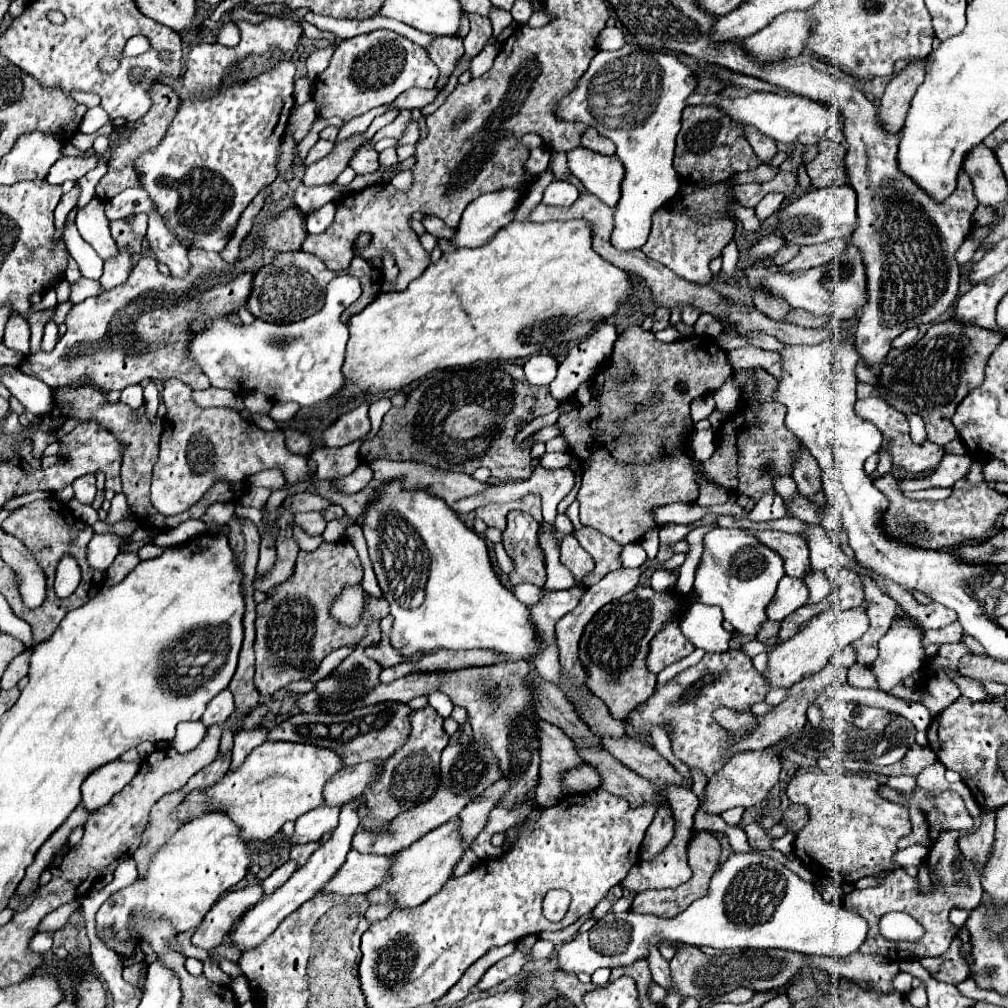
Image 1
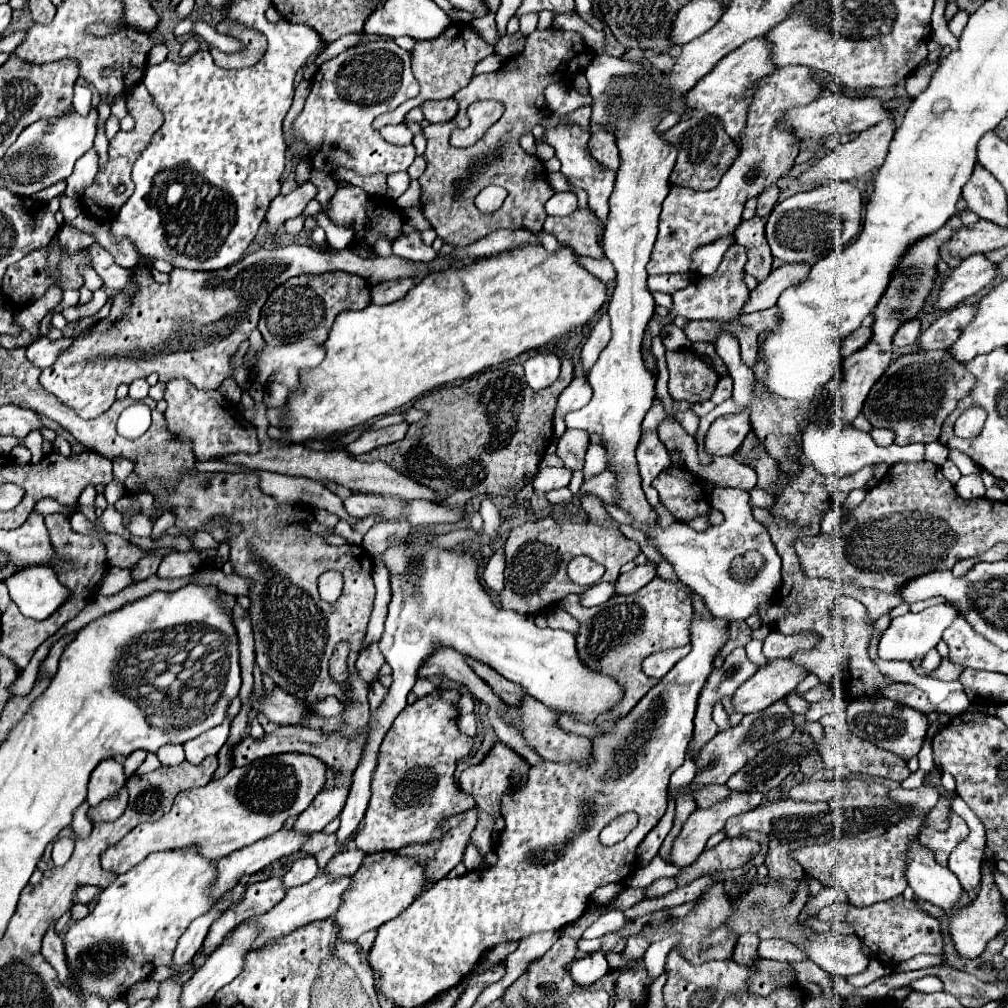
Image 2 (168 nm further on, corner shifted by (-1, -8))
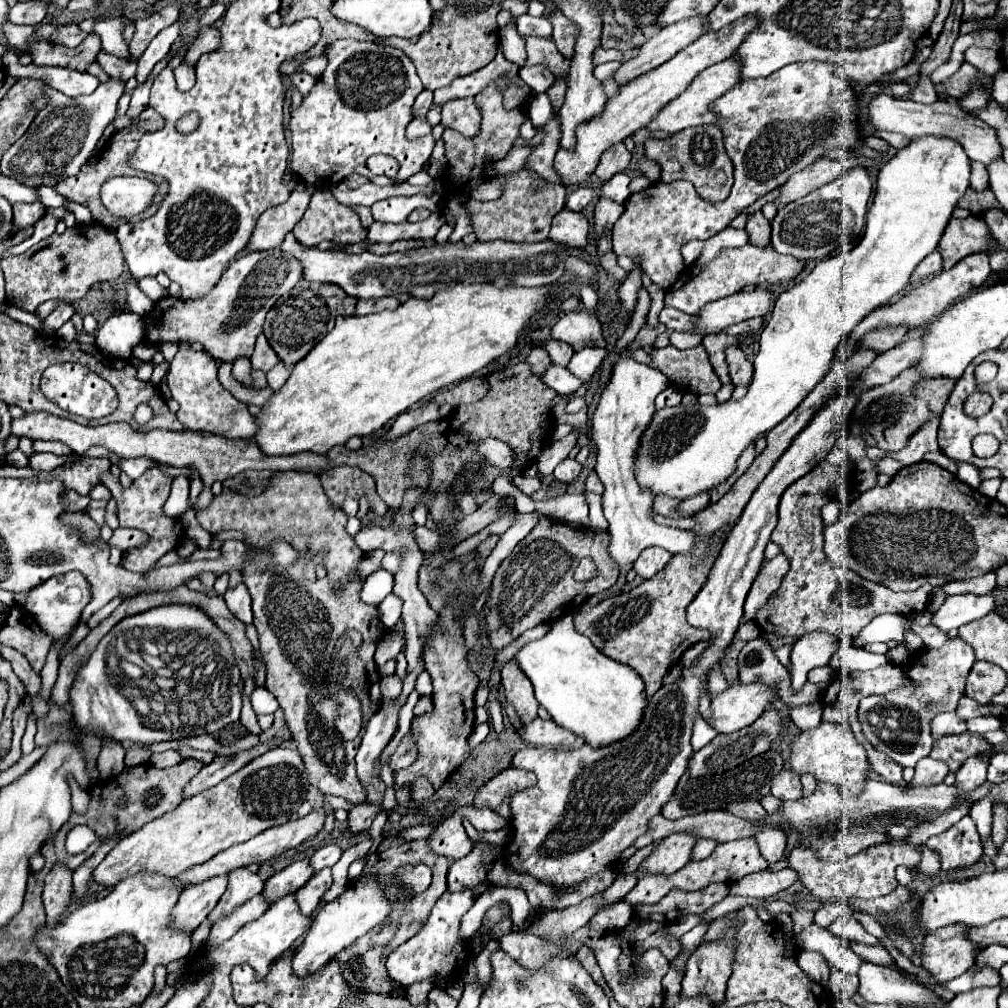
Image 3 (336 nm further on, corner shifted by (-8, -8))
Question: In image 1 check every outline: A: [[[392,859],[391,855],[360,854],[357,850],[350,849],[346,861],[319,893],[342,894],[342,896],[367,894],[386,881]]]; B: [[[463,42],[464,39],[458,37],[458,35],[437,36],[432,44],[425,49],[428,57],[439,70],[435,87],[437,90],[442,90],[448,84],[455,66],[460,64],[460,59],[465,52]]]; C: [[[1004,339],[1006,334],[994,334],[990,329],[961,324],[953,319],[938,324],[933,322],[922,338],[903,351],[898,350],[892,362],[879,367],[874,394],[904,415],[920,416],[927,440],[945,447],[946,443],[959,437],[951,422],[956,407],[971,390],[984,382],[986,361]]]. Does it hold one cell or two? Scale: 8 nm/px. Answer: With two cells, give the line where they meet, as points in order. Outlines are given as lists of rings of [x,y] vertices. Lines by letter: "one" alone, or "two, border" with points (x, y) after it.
A: one
B: one
C: one

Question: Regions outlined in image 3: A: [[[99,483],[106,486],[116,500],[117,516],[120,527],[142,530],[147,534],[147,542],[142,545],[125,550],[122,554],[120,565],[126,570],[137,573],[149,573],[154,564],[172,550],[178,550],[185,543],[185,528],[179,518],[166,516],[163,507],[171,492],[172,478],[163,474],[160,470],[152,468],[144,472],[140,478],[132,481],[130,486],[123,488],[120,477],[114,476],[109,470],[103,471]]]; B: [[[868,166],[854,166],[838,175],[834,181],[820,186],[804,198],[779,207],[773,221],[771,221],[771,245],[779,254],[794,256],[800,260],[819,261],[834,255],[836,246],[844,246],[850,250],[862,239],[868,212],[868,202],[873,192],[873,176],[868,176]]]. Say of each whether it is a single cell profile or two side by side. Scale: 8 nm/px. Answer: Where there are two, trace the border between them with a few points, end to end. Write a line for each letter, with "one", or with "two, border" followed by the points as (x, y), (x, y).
A: one
B: one

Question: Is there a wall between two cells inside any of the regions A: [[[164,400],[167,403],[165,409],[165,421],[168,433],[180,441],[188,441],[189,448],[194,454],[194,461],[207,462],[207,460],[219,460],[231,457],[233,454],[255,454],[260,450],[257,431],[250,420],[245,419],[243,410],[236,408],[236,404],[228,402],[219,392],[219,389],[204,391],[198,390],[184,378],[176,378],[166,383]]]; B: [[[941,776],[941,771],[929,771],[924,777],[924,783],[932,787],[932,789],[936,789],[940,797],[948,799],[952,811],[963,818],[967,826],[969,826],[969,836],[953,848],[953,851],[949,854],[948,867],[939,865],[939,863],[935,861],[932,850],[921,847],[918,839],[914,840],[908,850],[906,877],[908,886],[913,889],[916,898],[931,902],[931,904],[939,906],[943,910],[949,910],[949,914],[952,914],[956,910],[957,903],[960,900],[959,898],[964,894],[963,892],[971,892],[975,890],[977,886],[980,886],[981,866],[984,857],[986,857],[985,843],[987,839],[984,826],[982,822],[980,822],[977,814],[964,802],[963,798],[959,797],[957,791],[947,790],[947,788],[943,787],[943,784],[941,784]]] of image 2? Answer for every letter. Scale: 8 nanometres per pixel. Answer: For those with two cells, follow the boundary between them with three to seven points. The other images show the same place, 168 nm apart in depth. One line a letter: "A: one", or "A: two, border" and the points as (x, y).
A: one
B: two, border (947, 868), (951, 870), (961, 883), (963, 891)

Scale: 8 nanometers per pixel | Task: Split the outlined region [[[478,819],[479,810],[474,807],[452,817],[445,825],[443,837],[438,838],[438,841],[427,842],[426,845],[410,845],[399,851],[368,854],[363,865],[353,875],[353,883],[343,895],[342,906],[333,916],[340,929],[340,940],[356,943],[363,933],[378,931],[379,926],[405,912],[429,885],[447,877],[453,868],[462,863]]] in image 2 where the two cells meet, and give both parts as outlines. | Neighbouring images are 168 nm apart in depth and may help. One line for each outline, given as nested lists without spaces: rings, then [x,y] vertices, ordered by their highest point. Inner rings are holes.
[[[477,807],[452,817],[445,825],[445,833],[438,841],[427,842],[426,845],[410,845],[398,851],[402,856],[412,856],[426,866],[430,885],[462,863],[467,845],[477,821]]]
[[[398,851],[368,854],[353,875],[353,883],[343,895],[342,906],[333,916],[340,929],[340,940],[356,943],[363,933],[378,931],[379,926],[405,912],[429,885],[426,866],[412,856],[402,856]]]

